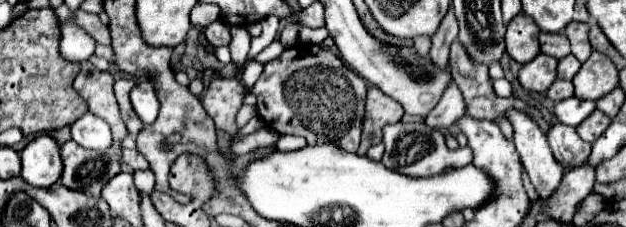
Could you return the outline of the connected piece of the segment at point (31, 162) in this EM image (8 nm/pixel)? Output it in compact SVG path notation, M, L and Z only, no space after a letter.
M39 135L21 151L21 177L33 187L49 187L59 181L63 163L59 145L49 135Z

